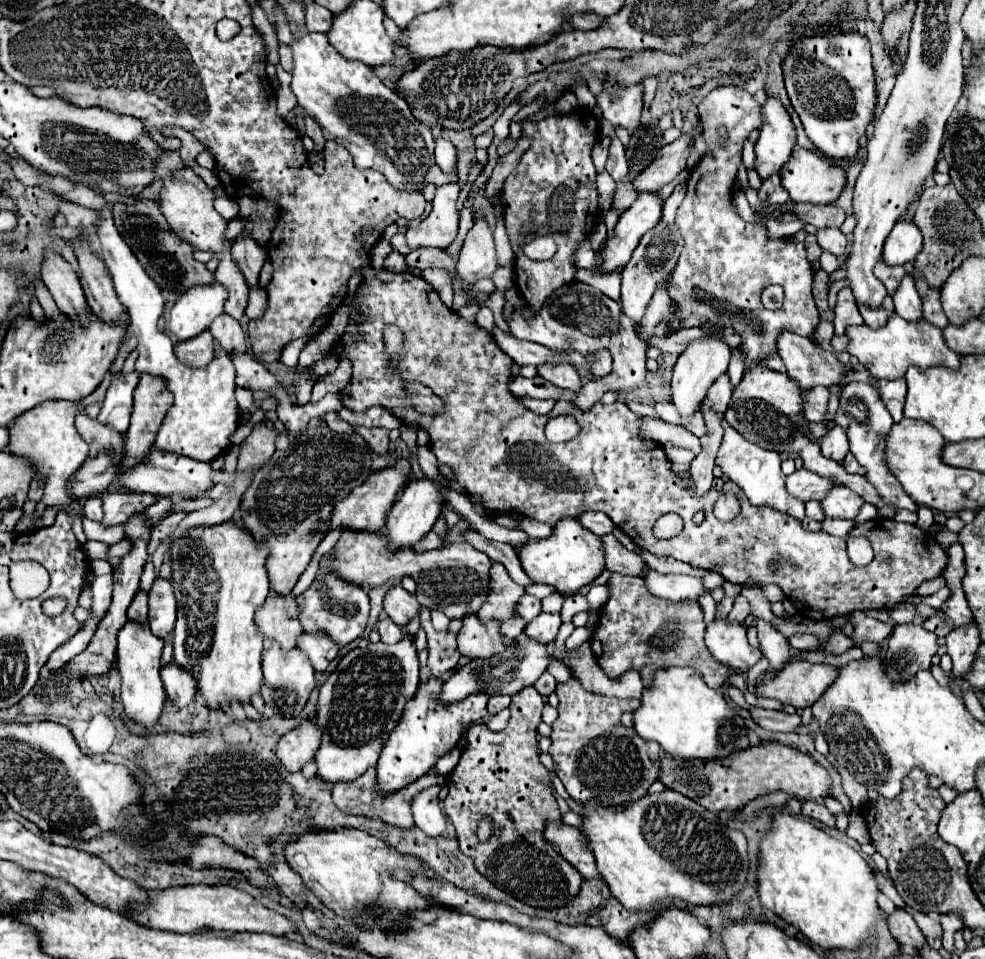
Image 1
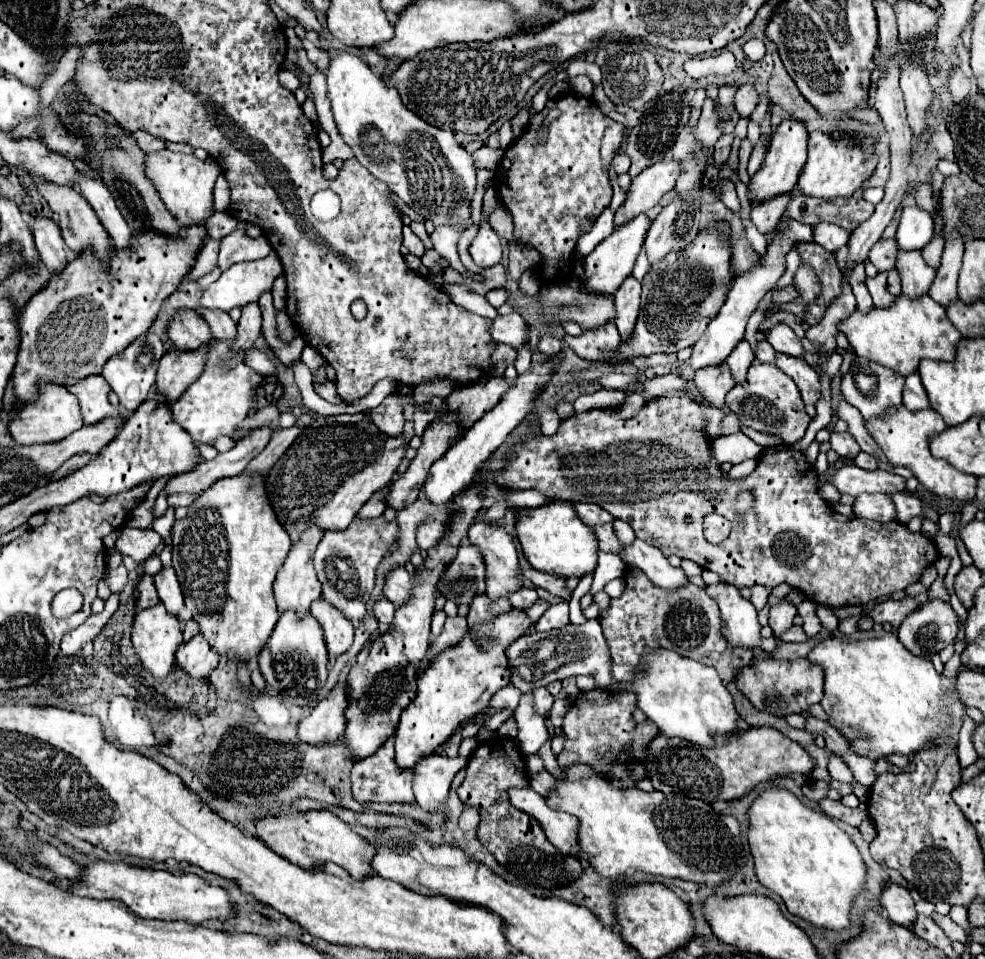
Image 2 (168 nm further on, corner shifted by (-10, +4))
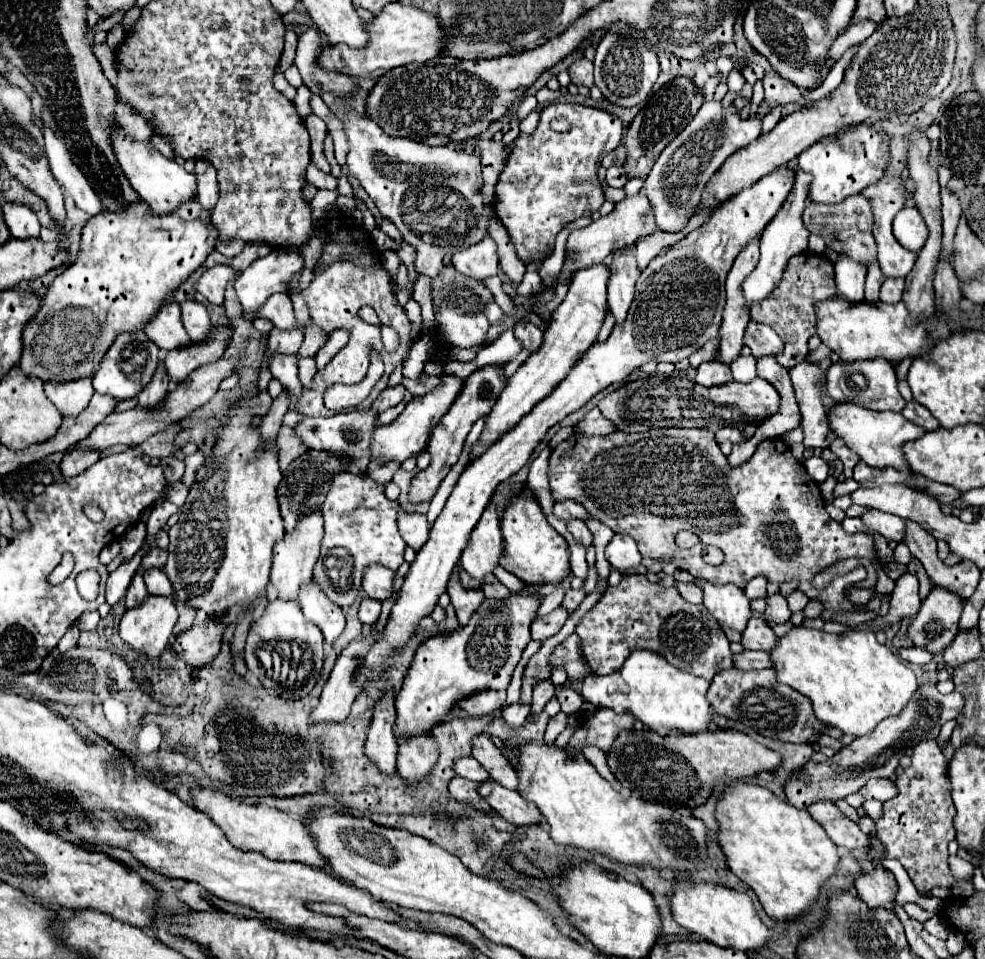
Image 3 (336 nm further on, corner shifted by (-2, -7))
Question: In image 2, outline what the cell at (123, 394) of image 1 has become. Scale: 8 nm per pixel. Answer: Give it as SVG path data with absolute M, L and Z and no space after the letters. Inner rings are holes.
M147 332L147 334L141 334L133 344L129 344L119 356L113 356L101 376L109 382L111 390L119 396L119 404L127 410L127 412L135 412L139 408L139 404L143 400L147 400L149 396L149 390L151 386L155 384L155 372L157 372L157 364L161 360L161 356L165 354L165 348L163 348L163 342L157 334L153 332Z

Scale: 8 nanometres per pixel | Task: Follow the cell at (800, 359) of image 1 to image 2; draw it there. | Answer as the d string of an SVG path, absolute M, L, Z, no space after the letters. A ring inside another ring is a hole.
M787 324L773 326L767 334L767 342L781 354L789 354L789 356L795 356L795 358L805 356L805 350L803 350L799 336Z

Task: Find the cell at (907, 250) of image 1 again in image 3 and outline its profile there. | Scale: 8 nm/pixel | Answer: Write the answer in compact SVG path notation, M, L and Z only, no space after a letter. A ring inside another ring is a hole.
M905 207L895 215L893 233L897 241L909 251L919 251L927 241L927 225L915 207Z

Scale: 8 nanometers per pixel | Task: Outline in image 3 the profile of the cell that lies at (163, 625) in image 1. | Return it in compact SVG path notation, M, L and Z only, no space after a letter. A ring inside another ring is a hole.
M151 567L151 569L143 569L143 579L147 585L147 591L151 595L173 595L173 587L171 581L167 579L167 575L159 569L159 567Z

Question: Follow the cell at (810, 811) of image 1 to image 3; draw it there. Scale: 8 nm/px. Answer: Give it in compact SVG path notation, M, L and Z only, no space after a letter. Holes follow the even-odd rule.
M817 801L809 805L807 811L825 829L825 833L835 845L843 845L847 849L871 845L869 835L865 835L857 823L847 819L833 801Z

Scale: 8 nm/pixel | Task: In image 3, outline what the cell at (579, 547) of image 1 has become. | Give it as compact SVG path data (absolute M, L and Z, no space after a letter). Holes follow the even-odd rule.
M513 497L501 515L501 535L503 535L503 555L499 565L509 573L517 575L527 585L559 585L569 569L569 547L567 541L547 523L535 497Z

